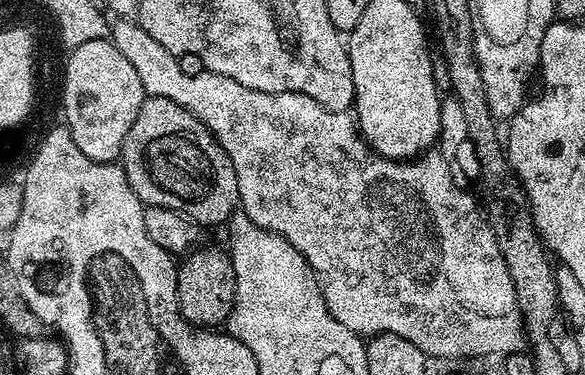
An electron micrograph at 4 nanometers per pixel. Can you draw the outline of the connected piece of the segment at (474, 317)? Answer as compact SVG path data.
M117 18L110 27L112 43L130 61L130 66L142 80L145 96L166 97L166 101L174 101L174 105L182 105L199 121L214 138L216 143L230 157L230 165L234 165L234 173L238 177L238 193L240 194L239 210L250 217L254 225L280 235L310 265L320 283L320 292L326 301L326 309L338 325L346 325L350 333L361 337L394 333L398 337L406 337L422 353L436 359L480 359L483 355L516 355L526 347L526 336L523 317L520 315L518 298L515 297L514 281L503 260L502 252L492 232L491 225L485 218L481 204L468 191L463 191L456 184L453 168L439 153L425 153L417 158L401 161L399 159L383 159L380 155L370 153L370 148L361 138L355 118L349 112L334 113L318 101L306 97L302 93L258 93L254 89L246 89L246 85L238 85L238 81L230 81L230 77L222 77L218 73L204 70L198 77L190 77L190 73L182 73L179 58L170 53L159 41L154 41L146 29L129 19Z

